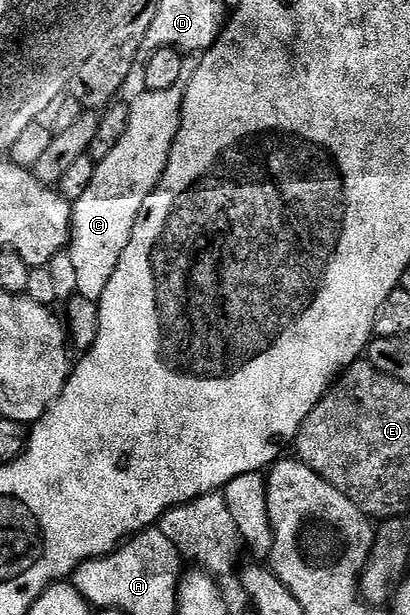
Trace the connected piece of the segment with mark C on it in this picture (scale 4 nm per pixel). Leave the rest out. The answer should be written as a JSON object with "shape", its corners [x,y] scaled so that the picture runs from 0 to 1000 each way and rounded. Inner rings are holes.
{"shape":[[[454,101],[417,146],[346,148],[344,156],[327,159],[324,169],[312,171],[315,190],[300,224],[290,224],[280,244],[271,244],[261,257],[234,262],[222,302],[212,302],[202,322],[176,327],[178,380],[163,408],[173,426],[183,426],[193,450],[188,480],[202,485],[239,491],[251,485],[251,472],[261,472],[261,459],[271,446],[280,446],[300,407],[310,407],[339,341],[349,341],[349,328],[359,328],[378,302],[388,302],[398,276],[407,276],[417,237],[437,218],[441,180],[471,112],[473,106]]]}

